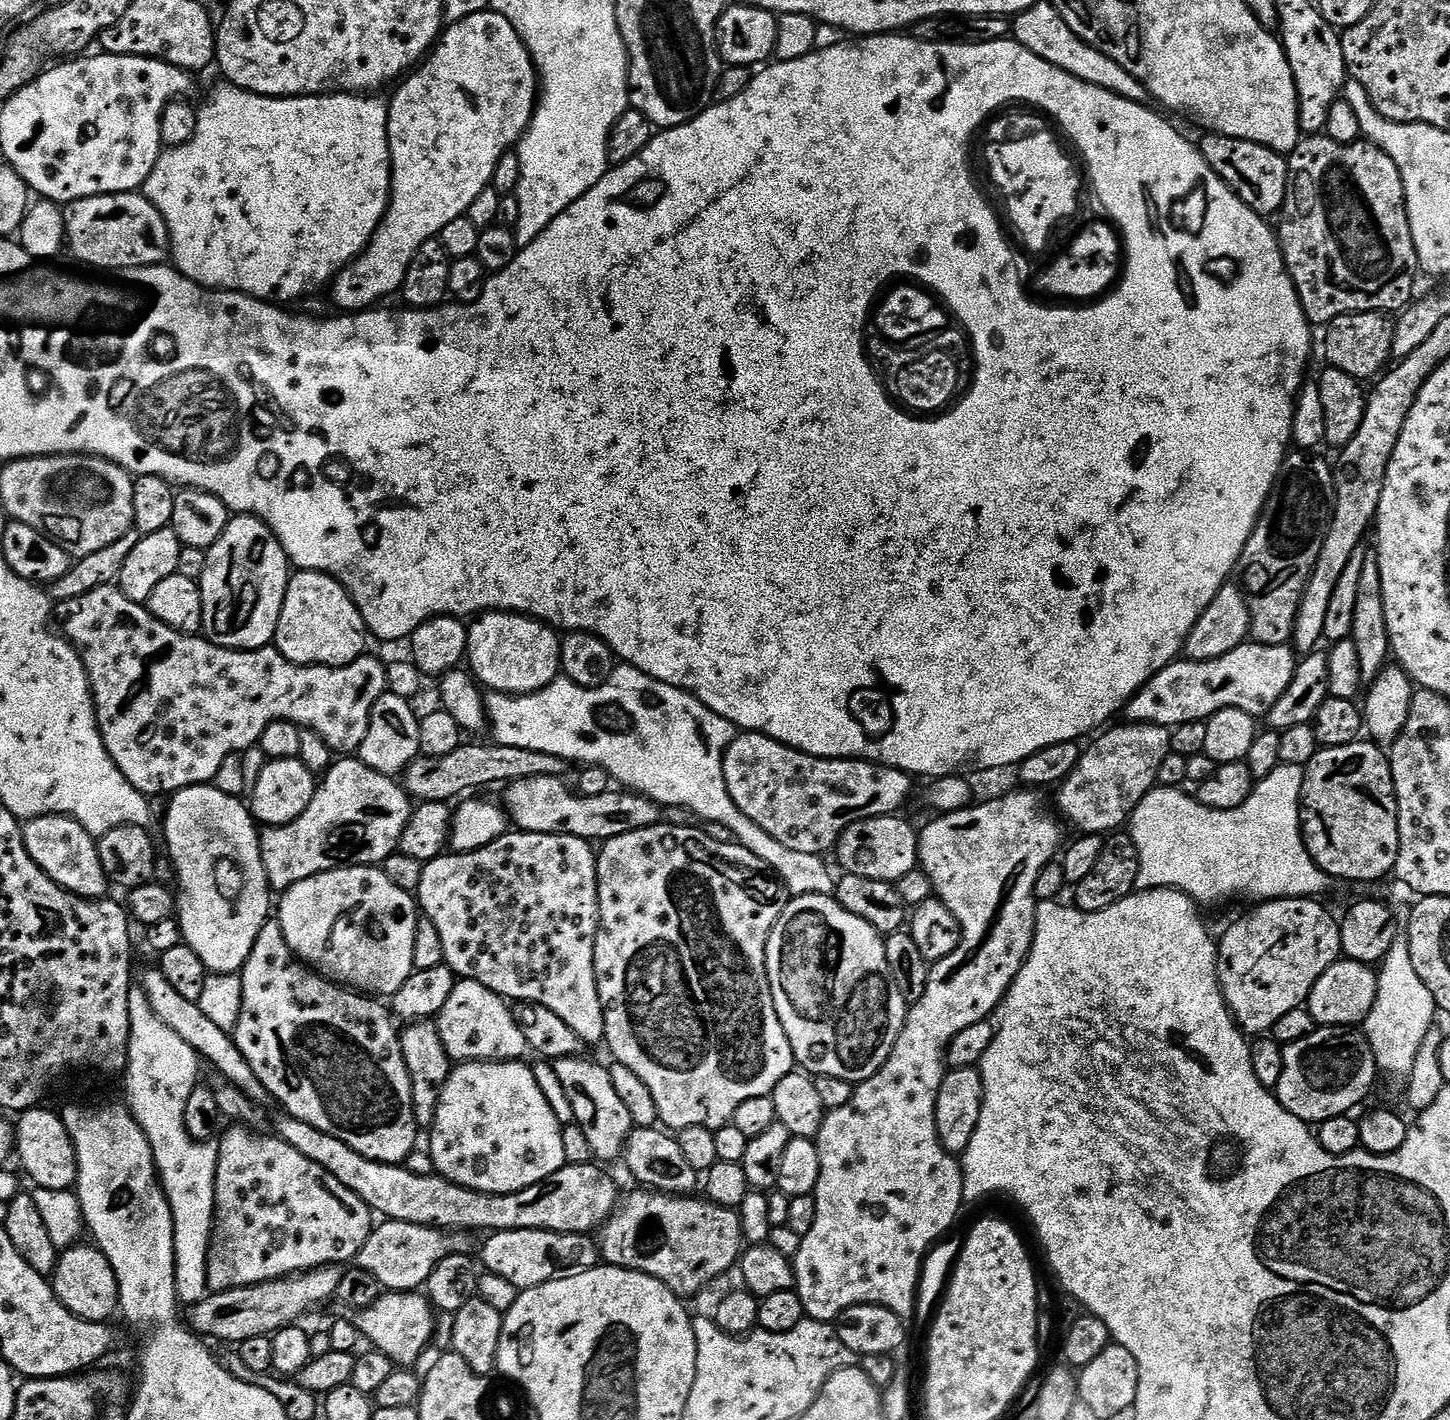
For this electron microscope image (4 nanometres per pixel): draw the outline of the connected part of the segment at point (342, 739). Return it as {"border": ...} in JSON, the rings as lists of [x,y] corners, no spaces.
{"border":[[[108,582],[80,597],[59,601],[55,605],[54,612],[58,617],[58,624],[60,620],[61,626],[64,627],[63,635],[71,640],[84,663],[84,669],[92,687],[92,704],[96,708],[98,730],[102,734],[102,742],[106,746],[110,758],[114,758],[114,762],[120,767],[122,774],[126,774],[126,782],[130,782],[130,786],[134,786],[134,790],[138,790],[143,796],[149,798],[160,796],[163,792],[165,794],[180,792],[190,786],[212,784],[215,781],[215,776],[223,770],[228,756],[234,755],[235,752],[236,755],[242,754],[248,748],[257,747],[266,726],[270,726],[270,722],[279,720],[298,724],[301,729],[310,732],[317,732],[333,753],[355,753],[362,746],[362,738],[366,738],[366,730],[370,730],[370,714],[374,710],[374,702],[378,702],[378,698],[382,698],[388,691],[388,670],[385,661],[375,660],[371,654],[362,655],[341,668],[317,668],[307,664],[291,664],[274,646],[243,650],[223,648],[212,644],[203,635],[187,636],[178,630],[170,630],[170,626],[158,622],[158,618],[151,616],[145,605],[130,602],[130,598],[126,598],[126,594],[122,594],[122,590],[118,586],[113,586]]]}

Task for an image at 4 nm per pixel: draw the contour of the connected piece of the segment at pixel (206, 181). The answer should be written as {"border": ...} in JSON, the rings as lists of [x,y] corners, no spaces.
{"border":[[[224,82],[224,83],[221,83],[221,85],[222,85],[222,86],[221,86],[221,88],[216,88],[216,89],[214,89],[214,90],[213,90],[213,92],[212,92],[212,97],[210,97],[210,98],[209,98],[209,100],[208,100],[208,101],[206,101],[206,102],[205,102],[205,104],[204,104],[204,105],[202,105],[202,106],[201,106],[201,105],[199,105],[199,108],[198,108],[198,111],[197,111],[197,114],[196,114],[196,129],[195,129],[195,130],[194,130],[194,138],[190,138],[190,142],[186,142],[186,143],[185,143],[185,144],[183,144],[183,145],[182,145],[182,146],[178,146],[178,147],[177,147],[177,148],[169,148],[169,149],[167,149],[167,150],[164,150],[164,151],[161,151],[161,154],[160,154],[160,157],[159,157],[159,158],[158,158],[158,162],[157,162],[157,163],[156,163],[156,165],[155,165],[155,166],[154,166],[154,170],[153,170],[153,171],[152,171],[152,173],[151,173],[151,174],[150,174],[150,178],[146,178],[146,182],[145,182],[145,183],[144,183],[144,186],[143,186],[143,189],[142,189],[142,195],[143,195],[143,196],[144,196],[144,197],[146,197],[146,198],[147,198],[147,199],[148,199],[148,200],[149,200],[149,201],[150,201],[150,202],[151,202],[151,204],[152,204],[152,205],[154,205],[154,207],[155,207],[155,208],[157,208],[157,209],[158,209],[158,210],[159,210],[159,212],[160,212],[160,213],[161,213],[161,214],[162,214],[162,218],[163,218],[163,219],[164,219],[164,223],[165,223],[165,225],[166,225],[166,236],[167,236],[167,239],[168,239],[168,240],[169,240],[169,241],[170,241],[170,260],[171,260],[171,263],[172,263],[172,264],[173,264],[173,265],[174,265],[174,267],[175,267],[175,269],[176,269],[176,271],[178,271],[178,272],[180,272],[180,273],[182,273],[182,274],[183,274],[183,276],[184,276],[184,277],[185,277],[185,278],[186,278],[186,279],[187,279],[187,280],[193,280],[193,282],[194,282],[194,283],[195,283],[195,284],[198,284],[198,285],[200,285],[200,287],[201,287],[201,288],[207,288],[207,289],[209,289],[209,290],[223,290],[223,291],[226,291],[226,292],[240,292],[240,293],[241,293],[241,294],[243,294],[243,296],[252,296],[252,297],[253,297],[253,298],[254,298],[254,299],[256,299],[256,300],[262,300],[262,301],[265,301],[265,302],[275,302],[275,303],[276,303],[276,304],[277,304],[277,305],[280,305],[280,306],[284,306],[284,305],[287,305],[287,303],[286,303],[286,302],[287,302],[287,300],[300,300],[300,299],[302,299],[302,298],[303,298],[303,296],[304,296],[304,295],[306,295],[306,294],[307,294],[307,292],[316,292],[316,291],[318,291],[318,290],[319,290],[319,288],[324,288],[324,289],[327,289],[327,288],[328,288],[328,287],[329,287],[329,285],[331,285],[331,283],[332,283],[332,281],[333,281],[333,280],[335,280],[335,278],[336,278],[336,276],[337,276],[337,275],[338,275],[338,273],[340,273],[340,271],[341,271],[341,270],[342,270],[342,269],[344,269],[344,268],[347,268],[347,267],[348,267],[348,265],[349,265],[349,264],[351,264],[351,263],[352,263],[352,261],[353,261],[353,260],[355,260],[355,259],[356,259],[356,257],[358,257],[358,256],[361,256],[361,255],[362,255],[362,253],[364,253],[364,250],[365,250],[365,248],[367,248],[367,247],[368,247],[368,244],[369,244],[369,243],[370,243],[370,242],[371,242],[371,240],[372,240],[372,236],[373,236],[373,234],[374,234],[374,233],[376,233],[376,231],[377,231],[377,230],[378,230],[378,226],[379,226],[379,225],[380,225],[380,223],[381,223],[381,222],[382,222],[382,218],[383,218],[383,217],[384,217],[384,215],[385,215],[385,214],[386,214],[386,212],[387,212],[387,210],[388,210],[388,200],[389,200],[389,198],[390,198],[390,197],[392,197],[392,163],[391,163],[391,162],[390,162],[390,146],[389,146],[389,145],[388,145],[388,100],[387,100],[387,99],[384,99],[384,98],[382,98],[382,100],[379,100],[379,98],[378,98],[378,97],[379,97],[379,95],[376,95],[376,94],[349,94],[349,93],[347,93],[347,92],[334,92],[334,93],[331,93],[331,94],[317,94],[317,95],[314,95],[314,96],[289,96],[289,97],[287,97],[287,98],[277,98],[277,97],[274,97],[274,96],[259,96],[259,95],[258,95],[258,94],[254,94],[254,93],[253,93],[253,92],[248,92],[248,91],[247,91],[247,90],[245,90],[245,89],[244,89],[244,88],[238,88],[238,87],[236,87],[236,85],[234,85],[234,84],[229,84],[229,83],[227,83],[227,82]]]}

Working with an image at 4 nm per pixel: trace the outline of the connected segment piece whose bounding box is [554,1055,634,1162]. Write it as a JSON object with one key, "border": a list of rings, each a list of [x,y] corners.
{"border":[[[578,1055],[555,1061],[558,1079],[570,1100],[575,1124],[582,1130],[582,1134],[586,1134],[586,1139],[590,1142],[593,1157],[600,1162],[619,1161],[623,1157],[628,1135],[634,1127],[630,1112],[626,1110],[625,1103],[622,1102],[622,1098],[618,1098],[618,1093],[614,1090],[609,1069],[604,1064],[602,1066],[584,1059],[583,1055]]]}

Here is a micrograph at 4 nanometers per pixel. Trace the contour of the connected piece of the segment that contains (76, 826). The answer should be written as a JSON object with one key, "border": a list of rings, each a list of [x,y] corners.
{"border":[[[39,816],[27,821],[23,829],[30,858],[59,888],[90,901],[109,895],[110,881],[106,870],[102,870],[102,858],[98,858],[97,837],[90,835],[80,823],[69,816]]]}

